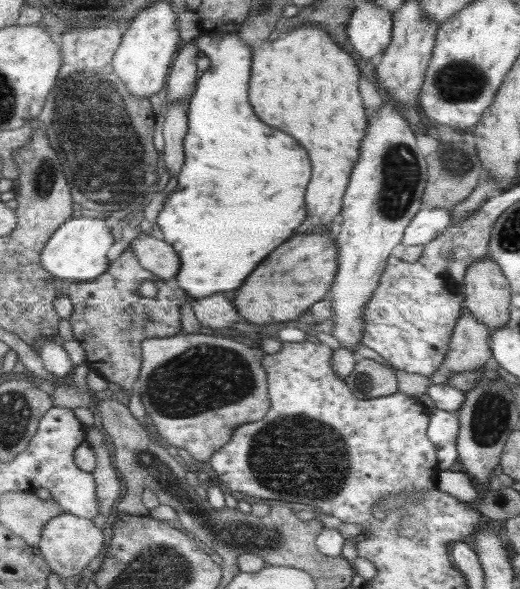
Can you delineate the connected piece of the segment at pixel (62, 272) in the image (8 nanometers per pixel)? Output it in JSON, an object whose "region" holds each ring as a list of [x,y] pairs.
{"region":[[[71,218],[49,237],[41,251],[41,266],[50,276],[69,282],[88,281],[101,276],[108,267],[107,251],[114,243],[111,230],[101,218]]]}

